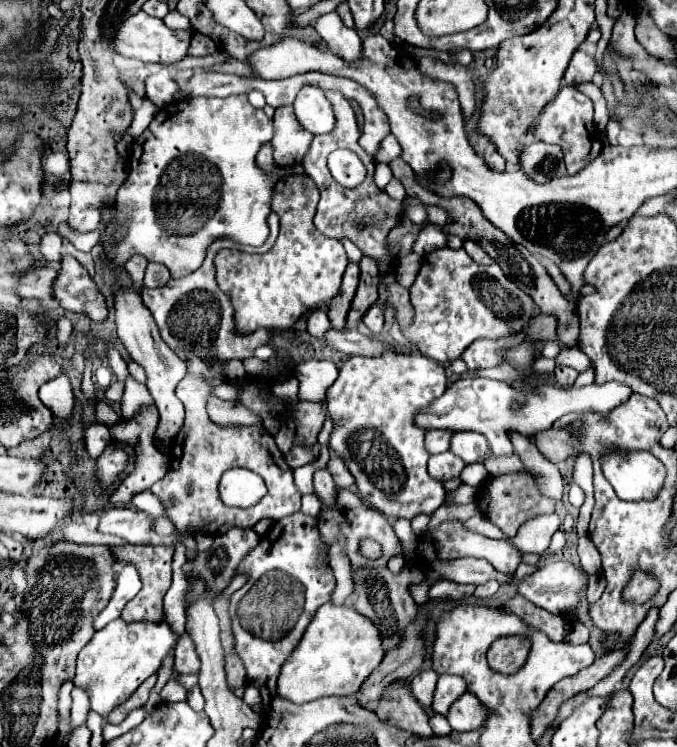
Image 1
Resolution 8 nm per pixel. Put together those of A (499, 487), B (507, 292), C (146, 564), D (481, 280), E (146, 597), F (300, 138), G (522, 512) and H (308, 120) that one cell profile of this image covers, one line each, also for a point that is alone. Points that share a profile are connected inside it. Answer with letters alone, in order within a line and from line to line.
A G
B D
C E
F
H

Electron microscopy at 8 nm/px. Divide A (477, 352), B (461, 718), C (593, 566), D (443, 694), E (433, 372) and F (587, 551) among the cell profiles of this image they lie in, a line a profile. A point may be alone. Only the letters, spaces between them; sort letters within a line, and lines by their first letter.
A
B
C F
D
E

